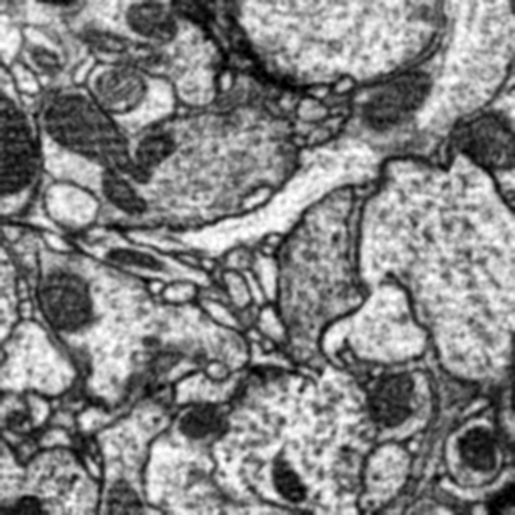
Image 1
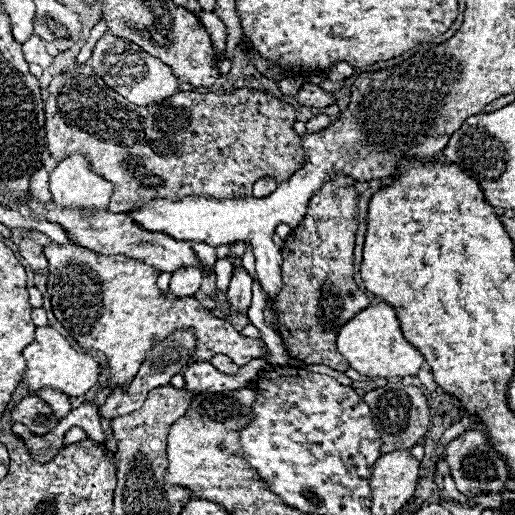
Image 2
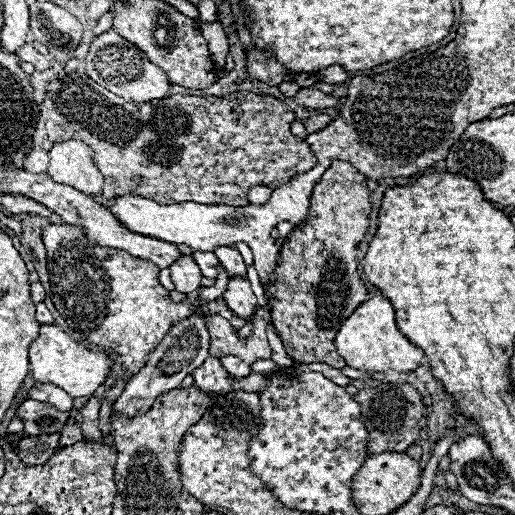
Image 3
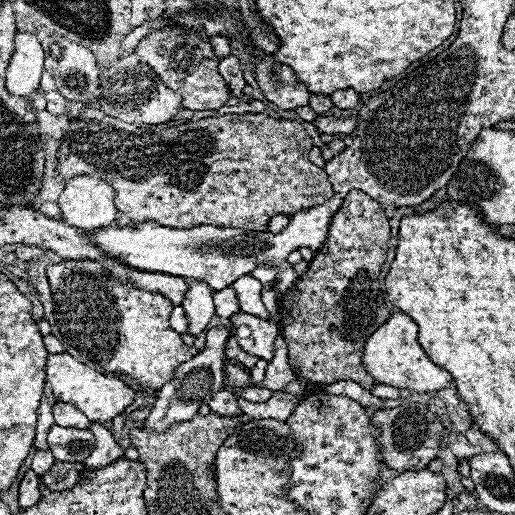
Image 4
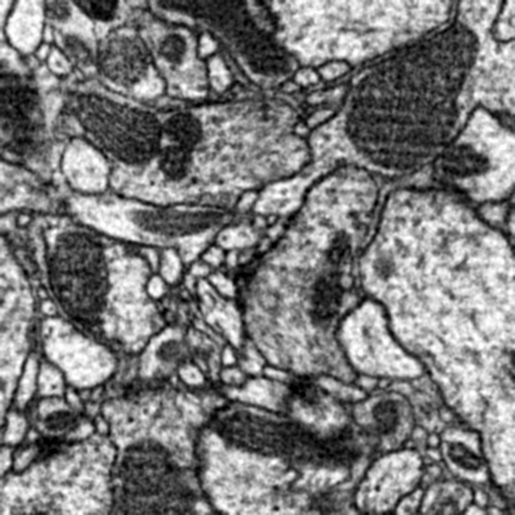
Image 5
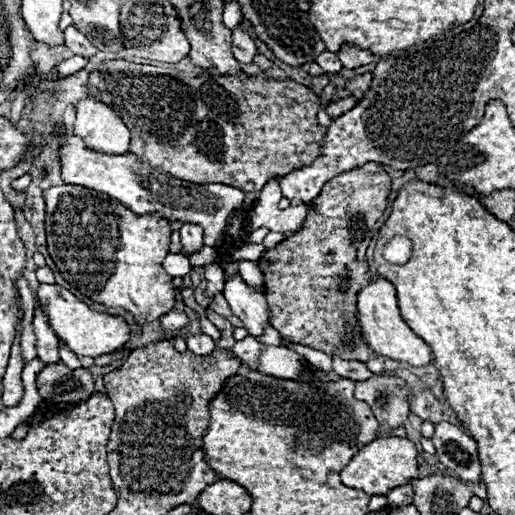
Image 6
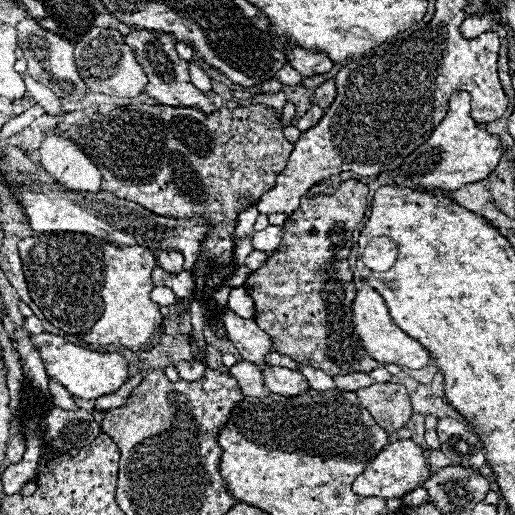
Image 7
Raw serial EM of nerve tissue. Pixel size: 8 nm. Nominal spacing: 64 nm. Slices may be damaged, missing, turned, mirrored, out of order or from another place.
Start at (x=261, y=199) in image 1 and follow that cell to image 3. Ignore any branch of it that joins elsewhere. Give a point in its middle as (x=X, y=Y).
(x=258, y=195)

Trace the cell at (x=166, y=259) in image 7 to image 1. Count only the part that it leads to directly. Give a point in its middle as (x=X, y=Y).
(x=181, y=292)

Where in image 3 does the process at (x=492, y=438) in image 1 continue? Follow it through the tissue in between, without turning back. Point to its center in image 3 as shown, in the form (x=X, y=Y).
(x=482, y=480)

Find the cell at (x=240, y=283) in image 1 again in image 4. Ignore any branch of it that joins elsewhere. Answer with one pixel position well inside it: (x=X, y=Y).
(x=257, y=337)

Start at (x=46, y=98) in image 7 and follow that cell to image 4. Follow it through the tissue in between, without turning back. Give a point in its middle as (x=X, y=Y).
(x=56, y=105)

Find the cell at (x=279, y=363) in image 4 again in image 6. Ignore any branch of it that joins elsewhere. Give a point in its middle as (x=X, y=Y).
(x=271, y=338)

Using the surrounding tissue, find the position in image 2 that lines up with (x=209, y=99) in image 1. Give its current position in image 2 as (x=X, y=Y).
(x=212, y=82)

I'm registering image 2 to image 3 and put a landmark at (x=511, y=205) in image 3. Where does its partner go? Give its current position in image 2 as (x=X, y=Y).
(x=506, y=206)

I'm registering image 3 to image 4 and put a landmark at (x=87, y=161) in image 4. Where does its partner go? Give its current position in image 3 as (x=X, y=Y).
(x=76, y=122)

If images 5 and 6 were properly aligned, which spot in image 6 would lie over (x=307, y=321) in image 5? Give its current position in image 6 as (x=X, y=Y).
(x=323, y=295)

